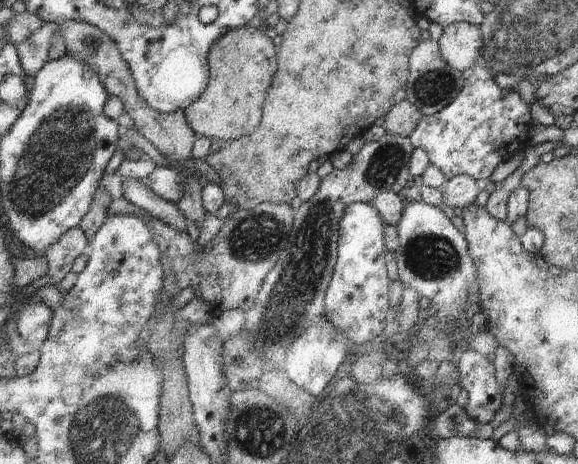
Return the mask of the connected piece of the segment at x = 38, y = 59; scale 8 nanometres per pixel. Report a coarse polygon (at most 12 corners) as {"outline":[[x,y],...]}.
{"outline":[[45,23],[17,45],[27,76],[46,64],[58,23]]}

